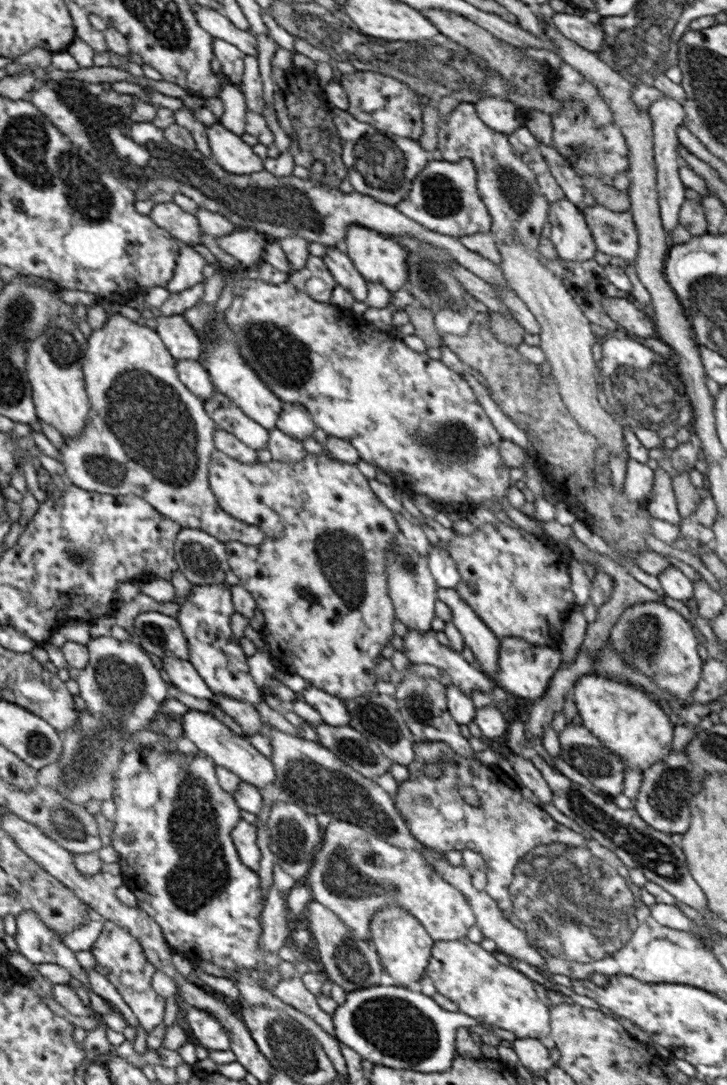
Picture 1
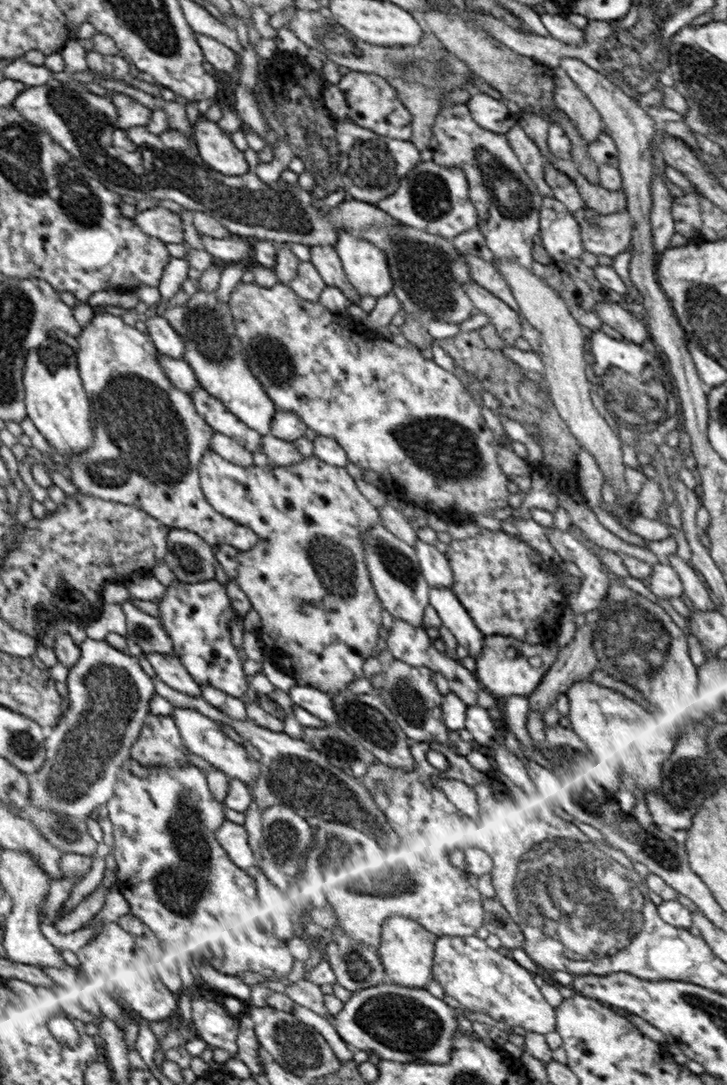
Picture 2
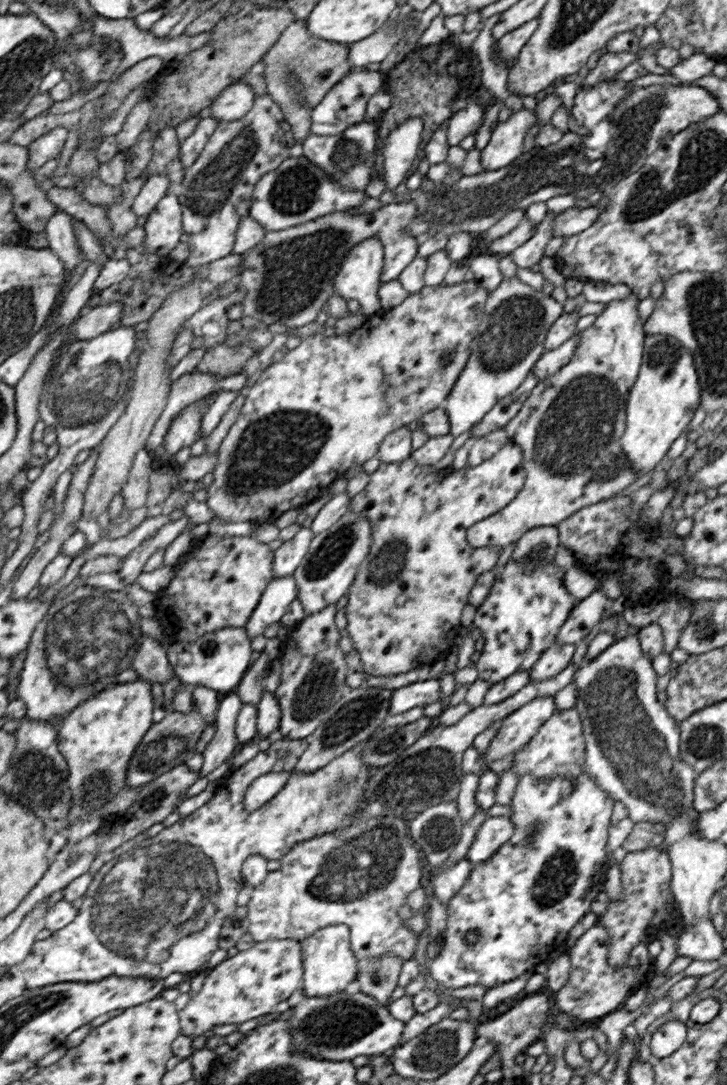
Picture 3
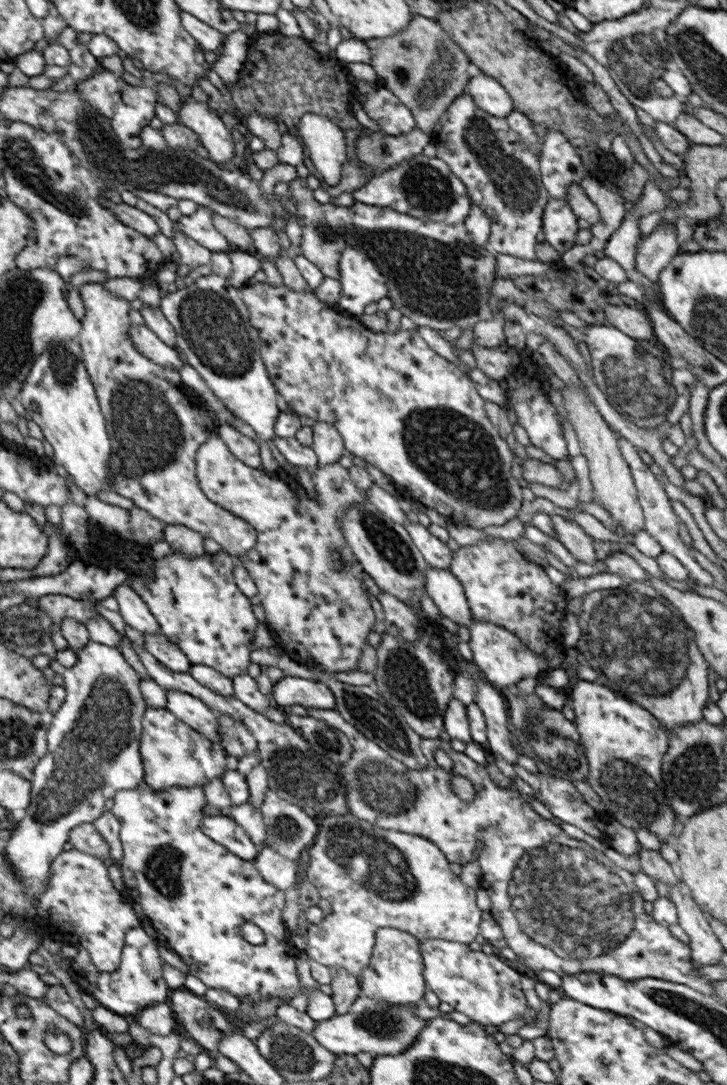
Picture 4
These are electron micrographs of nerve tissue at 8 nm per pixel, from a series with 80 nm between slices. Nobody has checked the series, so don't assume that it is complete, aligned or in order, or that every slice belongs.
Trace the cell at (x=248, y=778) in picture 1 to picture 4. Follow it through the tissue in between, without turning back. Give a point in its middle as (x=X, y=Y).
(x=200, y=717)

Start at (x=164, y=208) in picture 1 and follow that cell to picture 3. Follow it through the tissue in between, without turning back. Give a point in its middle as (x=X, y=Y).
(x=572, y=221)

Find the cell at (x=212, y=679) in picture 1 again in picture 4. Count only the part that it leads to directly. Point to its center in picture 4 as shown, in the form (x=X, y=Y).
(x=200, y=608)

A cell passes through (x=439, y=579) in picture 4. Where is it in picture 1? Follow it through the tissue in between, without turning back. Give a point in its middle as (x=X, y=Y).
(x=478, y=638)

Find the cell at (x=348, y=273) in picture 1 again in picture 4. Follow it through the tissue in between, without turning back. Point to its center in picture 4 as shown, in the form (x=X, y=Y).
(x=436, y=275)

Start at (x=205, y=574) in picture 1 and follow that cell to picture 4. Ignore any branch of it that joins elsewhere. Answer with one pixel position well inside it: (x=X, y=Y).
(x=183, y=541)

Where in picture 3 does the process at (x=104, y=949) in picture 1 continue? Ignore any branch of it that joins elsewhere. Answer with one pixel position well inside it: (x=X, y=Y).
(x=594, y=989)

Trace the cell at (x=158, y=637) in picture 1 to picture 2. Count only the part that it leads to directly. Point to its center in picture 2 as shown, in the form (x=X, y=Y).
(x=149, y=632)

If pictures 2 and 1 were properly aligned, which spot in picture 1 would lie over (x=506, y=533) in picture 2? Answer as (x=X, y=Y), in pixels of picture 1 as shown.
(x=512, y=530)

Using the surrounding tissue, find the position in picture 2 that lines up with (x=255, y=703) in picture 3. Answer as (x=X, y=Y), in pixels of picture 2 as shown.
(x=465, y=706)

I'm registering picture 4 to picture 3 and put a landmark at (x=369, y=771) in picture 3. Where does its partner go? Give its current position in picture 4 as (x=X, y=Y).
(x=357, y=771)

